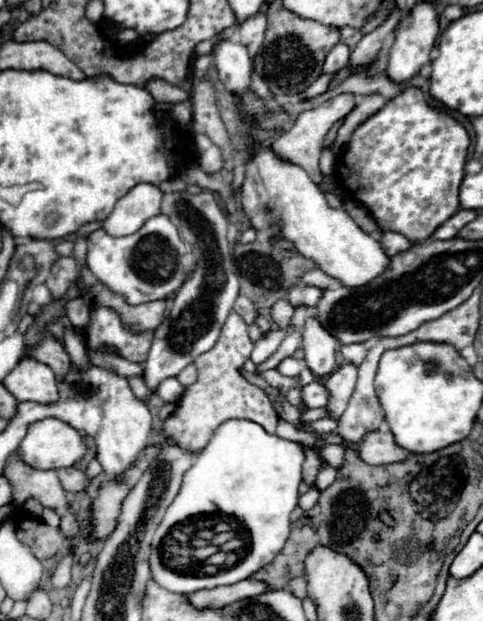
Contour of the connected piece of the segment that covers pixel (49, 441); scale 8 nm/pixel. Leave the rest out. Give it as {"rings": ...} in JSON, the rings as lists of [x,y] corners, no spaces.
{"rings":[[[59,418],[37,420],[27,428],[27,436],[17,448],[25,464],[39,470],[73,466],[85,454],[81,434]]]}

